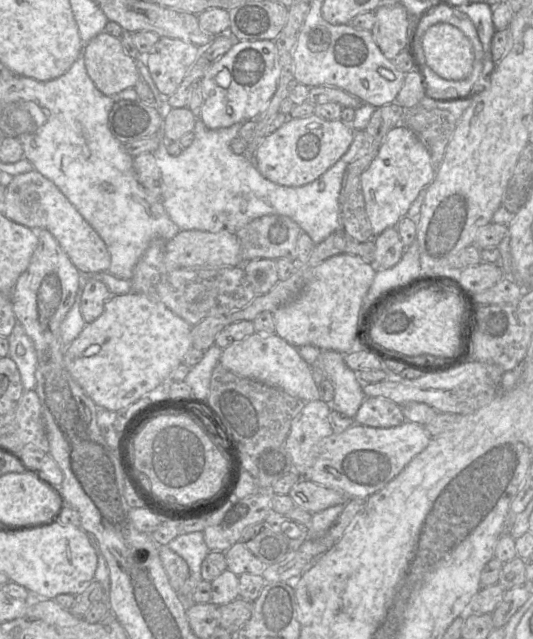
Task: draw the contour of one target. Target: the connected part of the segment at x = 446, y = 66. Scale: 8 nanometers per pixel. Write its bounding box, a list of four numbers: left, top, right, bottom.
[422,23,474,81]

